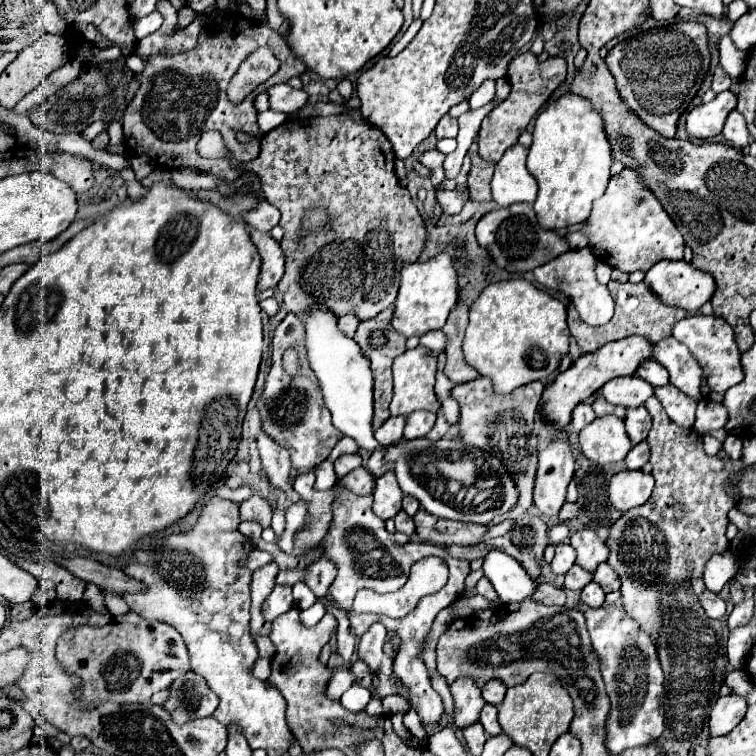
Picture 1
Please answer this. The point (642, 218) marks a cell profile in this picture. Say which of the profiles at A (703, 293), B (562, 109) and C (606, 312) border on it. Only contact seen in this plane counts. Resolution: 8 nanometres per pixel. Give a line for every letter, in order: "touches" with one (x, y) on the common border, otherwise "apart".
A: touches (662, 260)
B: touches (597, 198)
C: touches (594, 253)

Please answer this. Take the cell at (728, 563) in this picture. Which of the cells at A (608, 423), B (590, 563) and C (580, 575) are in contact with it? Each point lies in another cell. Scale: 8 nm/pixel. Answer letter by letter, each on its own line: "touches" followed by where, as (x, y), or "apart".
A: apart
B: apart
C: apart

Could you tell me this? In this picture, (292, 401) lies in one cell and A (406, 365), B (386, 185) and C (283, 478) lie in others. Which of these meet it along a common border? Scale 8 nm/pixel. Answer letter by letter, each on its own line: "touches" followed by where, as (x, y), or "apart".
A: apart
B: touches (295, 314)
C: touches (280, 445)

